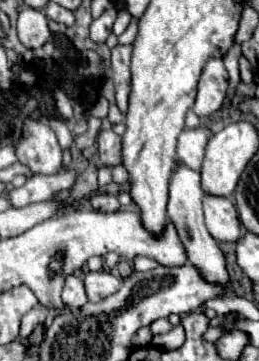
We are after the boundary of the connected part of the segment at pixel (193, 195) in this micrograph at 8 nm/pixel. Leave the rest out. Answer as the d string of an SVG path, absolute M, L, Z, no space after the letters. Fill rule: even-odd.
M177 164L173 168L173 176L171 176L171 184L169 184L169 204L167 204L167 216L173 222L179 240L183 242L183 248L187 252L187 260L199 270L199 276L203 280L207 280L209 284L217 284L225 290L231 288L231 278L227 272L227 262L225 262L225 254L221 252L219 244L211 238L211 234L205 228L203 222L203 190L201 190L201 176L197 170L191 170L183 164Z

